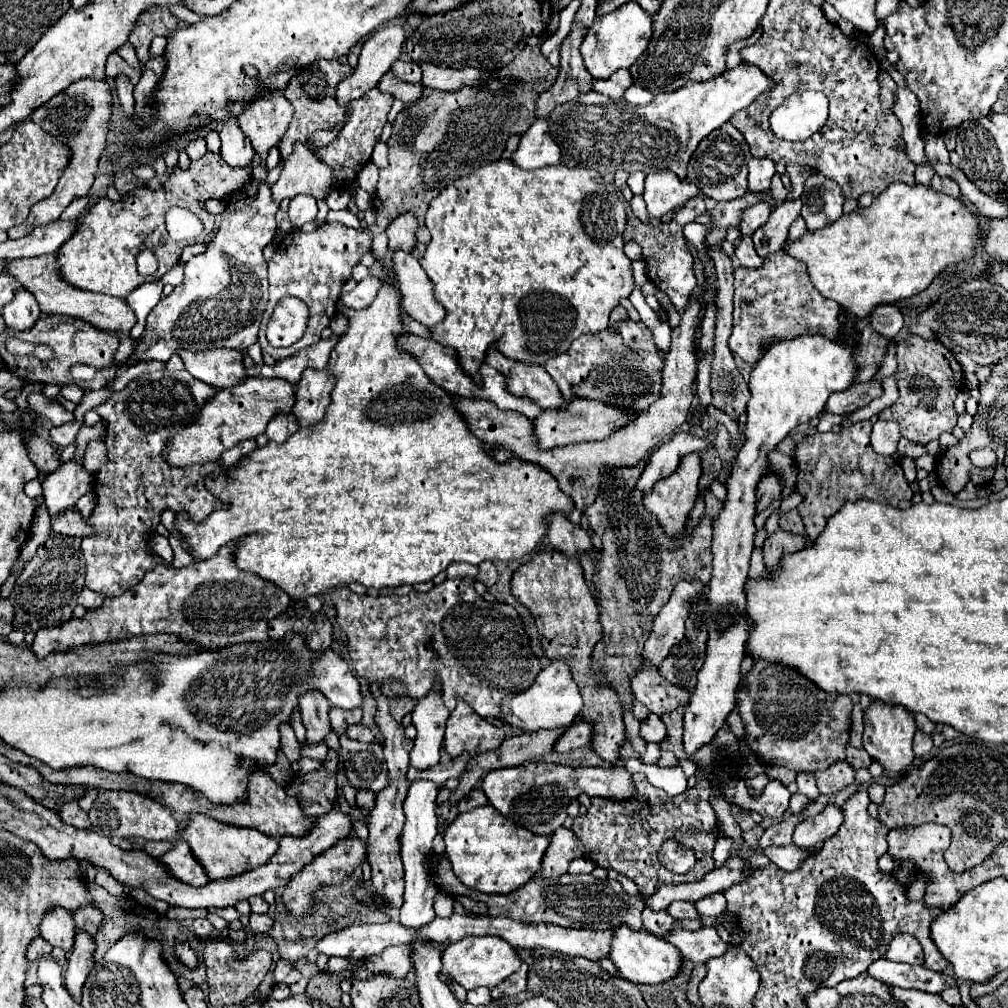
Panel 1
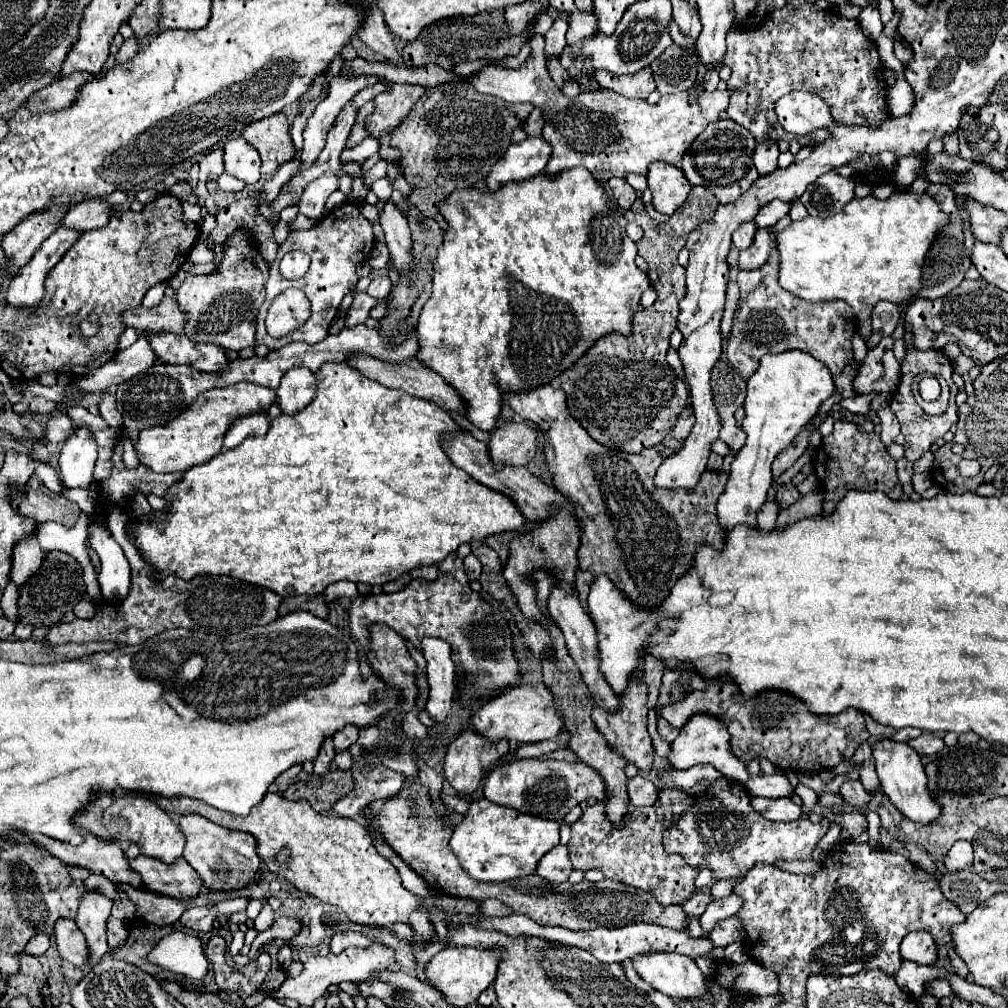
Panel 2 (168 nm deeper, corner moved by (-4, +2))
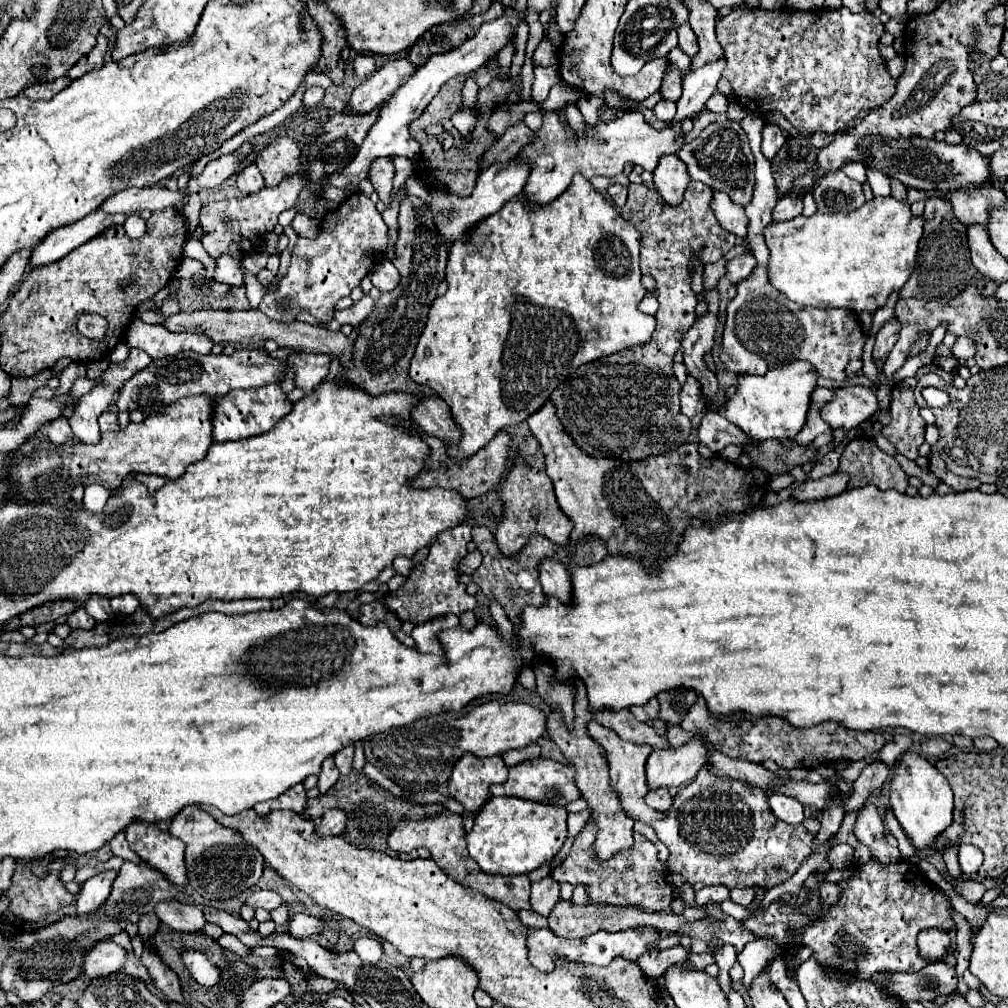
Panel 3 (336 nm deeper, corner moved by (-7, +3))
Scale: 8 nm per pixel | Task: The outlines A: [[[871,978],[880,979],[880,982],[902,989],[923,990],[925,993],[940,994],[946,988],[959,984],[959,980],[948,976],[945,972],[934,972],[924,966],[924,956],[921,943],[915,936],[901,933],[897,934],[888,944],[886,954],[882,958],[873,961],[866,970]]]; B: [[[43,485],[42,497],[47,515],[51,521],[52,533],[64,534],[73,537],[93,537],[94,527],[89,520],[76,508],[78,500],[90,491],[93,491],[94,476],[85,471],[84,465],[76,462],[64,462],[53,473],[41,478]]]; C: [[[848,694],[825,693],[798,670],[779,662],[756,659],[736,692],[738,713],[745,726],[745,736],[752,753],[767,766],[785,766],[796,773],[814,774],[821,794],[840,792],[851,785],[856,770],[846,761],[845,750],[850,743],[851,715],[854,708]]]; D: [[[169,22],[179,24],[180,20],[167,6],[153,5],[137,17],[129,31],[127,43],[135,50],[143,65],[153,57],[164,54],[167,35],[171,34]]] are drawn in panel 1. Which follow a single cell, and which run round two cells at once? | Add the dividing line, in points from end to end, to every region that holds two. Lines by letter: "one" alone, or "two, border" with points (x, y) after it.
A: two, border (884, 957), (893, 961), (923, 965)
B: two, border (75, 508), (71, 507), (64, 510), (51, 521)
C: two, border (845, 759), (834, 761), (825, 769), (814, 774)
D: two, border (166, 35), (159, 34), (151, 41), (148, 53), (152, 57)

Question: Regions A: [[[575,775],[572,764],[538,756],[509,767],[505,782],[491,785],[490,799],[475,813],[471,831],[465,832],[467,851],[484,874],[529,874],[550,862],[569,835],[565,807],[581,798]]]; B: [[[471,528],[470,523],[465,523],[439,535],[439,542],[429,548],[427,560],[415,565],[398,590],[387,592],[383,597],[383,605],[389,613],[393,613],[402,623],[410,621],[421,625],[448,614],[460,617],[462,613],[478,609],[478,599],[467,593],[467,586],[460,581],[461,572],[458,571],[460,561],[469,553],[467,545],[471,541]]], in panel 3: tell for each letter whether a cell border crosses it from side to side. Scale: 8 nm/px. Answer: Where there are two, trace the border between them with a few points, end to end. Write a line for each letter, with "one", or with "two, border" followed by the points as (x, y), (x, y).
A: two, border (491, 796), (517, 796), (543, 804), (559, 805), (564, 808)
B: one

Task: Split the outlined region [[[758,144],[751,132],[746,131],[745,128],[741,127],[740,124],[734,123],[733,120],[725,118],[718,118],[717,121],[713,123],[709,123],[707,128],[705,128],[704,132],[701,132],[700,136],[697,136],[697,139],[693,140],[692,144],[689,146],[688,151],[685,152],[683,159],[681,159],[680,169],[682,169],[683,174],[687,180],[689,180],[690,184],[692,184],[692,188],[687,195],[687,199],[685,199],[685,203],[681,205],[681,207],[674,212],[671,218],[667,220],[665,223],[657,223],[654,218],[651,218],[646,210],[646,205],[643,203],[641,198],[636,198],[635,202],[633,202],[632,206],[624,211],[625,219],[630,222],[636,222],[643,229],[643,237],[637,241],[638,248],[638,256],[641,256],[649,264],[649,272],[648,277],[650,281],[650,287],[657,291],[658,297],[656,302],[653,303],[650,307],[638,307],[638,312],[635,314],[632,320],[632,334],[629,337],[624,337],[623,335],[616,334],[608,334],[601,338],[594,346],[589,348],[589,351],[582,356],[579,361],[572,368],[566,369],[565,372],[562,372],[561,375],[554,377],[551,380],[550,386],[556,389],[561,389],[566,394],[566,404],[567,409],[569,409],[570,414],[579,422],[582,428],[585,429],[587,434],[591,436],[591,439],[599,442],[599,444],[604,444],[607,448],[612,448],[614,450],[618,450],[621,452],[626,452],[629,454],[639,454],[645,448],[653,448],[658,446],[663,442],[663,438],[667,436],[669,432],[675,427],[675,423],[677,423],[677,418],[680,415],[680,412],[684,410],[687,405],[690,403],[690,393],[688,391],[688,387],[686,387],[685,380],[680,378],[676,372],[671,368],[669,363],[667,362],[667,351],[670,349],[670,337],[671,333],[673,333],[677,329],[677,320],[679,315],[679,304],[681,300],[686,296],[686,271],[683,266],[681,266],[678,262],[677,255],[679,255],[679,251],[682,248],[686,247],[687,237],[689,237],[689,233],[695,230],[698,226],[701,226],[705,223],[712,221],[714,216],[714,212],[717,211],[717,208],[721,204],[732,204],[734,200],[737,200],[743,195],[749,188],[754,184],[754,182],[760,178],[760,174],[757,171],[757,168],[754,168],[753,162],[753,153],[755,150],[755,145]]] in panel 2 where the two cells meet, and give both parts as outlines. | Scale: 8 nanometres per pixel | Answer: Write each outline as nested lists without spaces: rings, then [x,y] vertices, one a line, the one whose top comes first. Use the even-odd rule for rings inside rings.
[[[729,117],[725,120],[718,118],[717,121],[709,123],[704,132],[693,140],[681,159],[680,169],[690,184],[710,190],[719,201],[719,205],[732,204],[760,178],[753,162],[756,144],[758,143],[753,134],[740,124],[734,123]]]
[[[692,185],[685,203],[665,223],[657,223],[649,216],[641,198],[636,198],[632,206],[624,211],[626,220],[636,222],[643,229],[643,237],[636,242],[638,256],[649,264],[650,287],[657,291],[657,300],[650,307],[638,307],[638,312],[632,320],[632,334],[629,337],[608,334],[601,338],[572,368],[554,377],[550,383],[551,387],[565,392],[567,409],[591,439],[604,444],[607,448],[635,455],[645,448],[658,446],[675,427],[680,412],[690,403],[690,393],[685,380],[676,374],[666,359],[667,351],[670,349],[671,333],[677,329],[679,304],[686,296],[686,271],[679,264],[677,255],[686,247],[687,237],[691,231],[712,221],[718,206],[719,201],[710,190]]]

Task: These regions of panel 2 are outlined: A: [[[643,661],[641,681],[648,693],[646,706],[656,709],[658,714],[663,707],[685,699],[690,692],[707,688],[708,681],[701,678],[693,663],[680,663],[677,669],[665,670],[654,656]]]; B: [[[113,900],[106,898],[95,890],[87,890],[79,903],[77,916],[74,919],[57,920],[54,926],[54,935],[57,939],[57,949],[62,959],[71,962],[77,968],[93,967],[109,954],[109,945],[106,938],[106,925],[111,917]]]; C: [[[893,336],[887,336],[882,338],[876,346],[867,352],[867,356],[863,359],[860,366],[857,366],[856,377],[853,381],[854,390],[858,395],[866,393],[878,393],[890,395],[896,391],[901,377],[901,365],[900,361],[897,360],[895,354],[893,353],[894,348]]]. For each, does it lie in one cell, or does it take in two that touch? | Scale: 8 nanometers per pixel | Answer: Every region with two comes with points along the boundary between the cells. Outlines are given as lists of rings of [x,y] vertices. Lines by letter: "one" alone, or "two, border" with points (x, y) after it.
A: two, border (665, 670), (661, 676), (656, 708)
B: two, border (74, 919), (73, 921), (83, 934), (89, 950), (88, 966)
C: one

